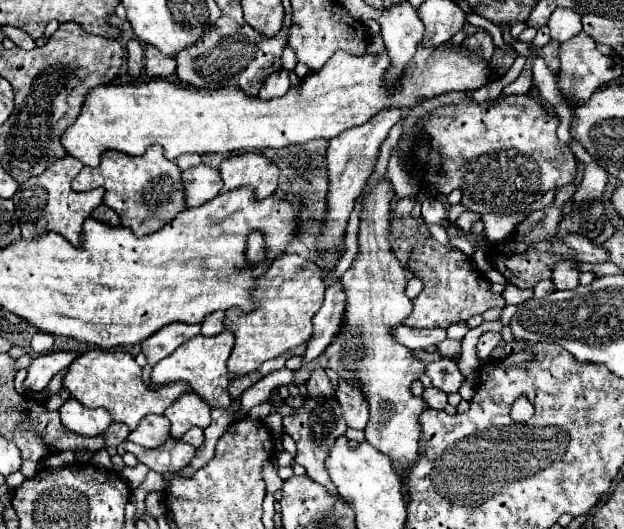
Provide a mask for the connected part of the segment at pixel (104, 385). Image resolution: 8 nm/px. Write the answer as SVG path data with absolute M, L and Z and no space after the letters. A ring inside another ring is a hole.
M100 348L88 350L78 356L76 362L72 362L64 378L64 388L68 388L70 394L88 408L106 408L112 420L128 424L130 430L134 430L138 426L138 420L142 420L146 414L164 414L164 410L178 396L192 390L184 382L172 382L158 388L150 388L142 382L142 368L128 352L110 352Z

